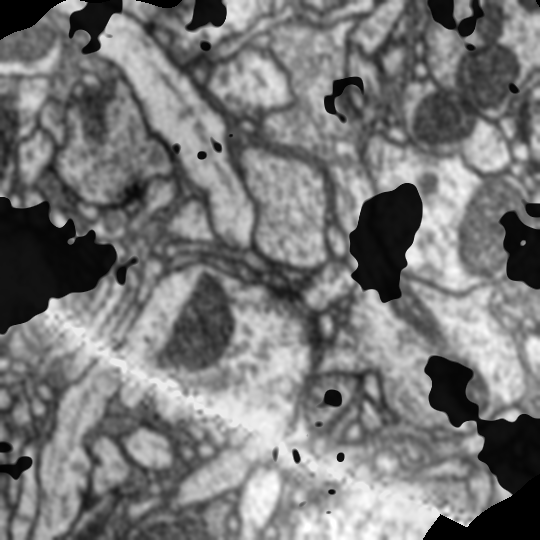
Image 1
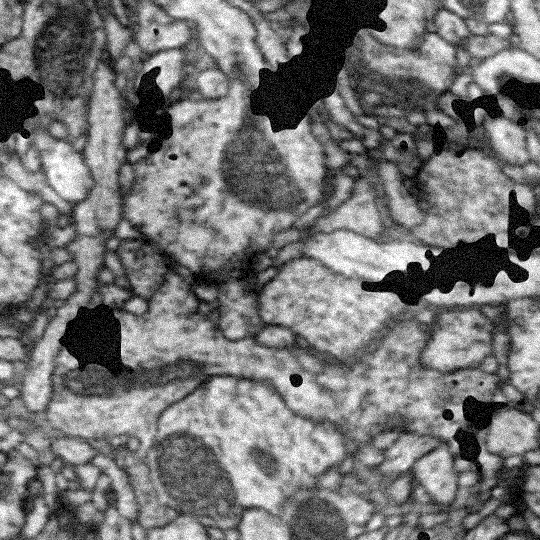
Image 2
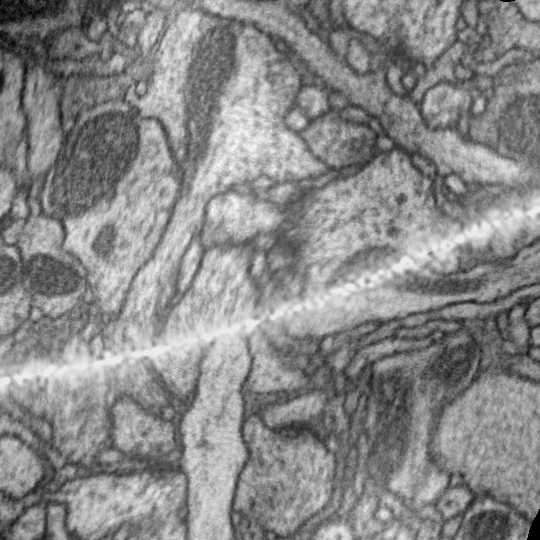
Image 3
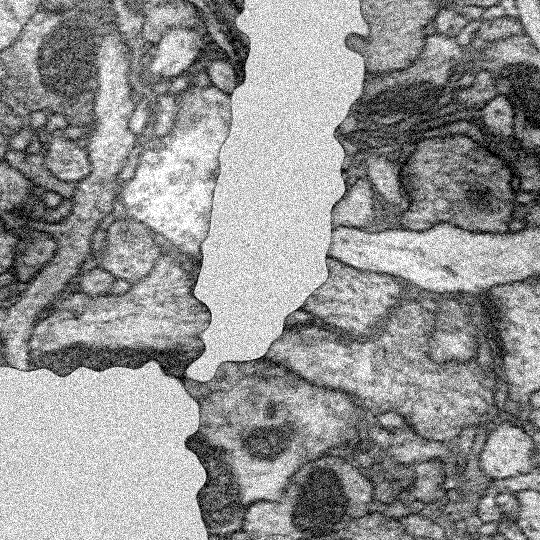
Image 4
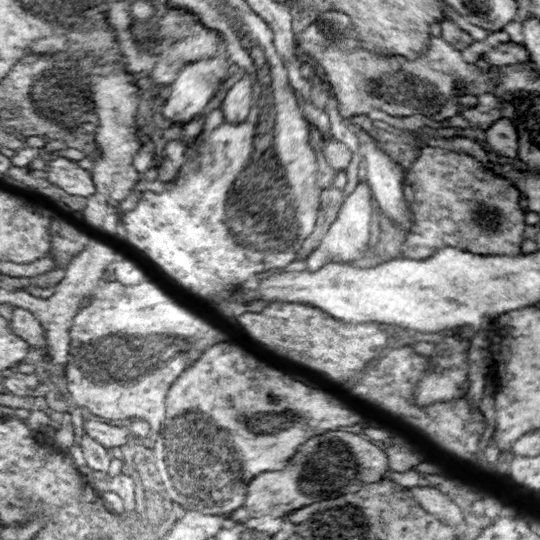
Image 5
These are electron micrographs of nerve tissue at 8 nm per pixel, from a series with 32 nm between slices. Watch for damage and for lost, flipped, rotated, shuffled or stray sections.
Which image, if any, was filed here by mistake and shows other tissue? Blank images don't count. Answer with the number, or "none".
none

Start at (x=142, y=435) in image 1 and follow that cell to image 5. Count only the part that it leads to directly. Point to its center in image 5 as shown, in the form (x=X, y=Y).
(x=193, y=88)

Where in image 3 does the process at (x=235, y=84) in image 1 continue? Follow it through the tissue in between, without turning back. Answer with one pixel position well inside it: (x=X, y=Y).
(x=140, y=433)

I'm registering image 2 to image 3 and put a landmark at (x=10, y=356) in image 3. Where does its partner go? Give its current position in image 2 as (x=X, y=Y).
(x=429, y=506)

